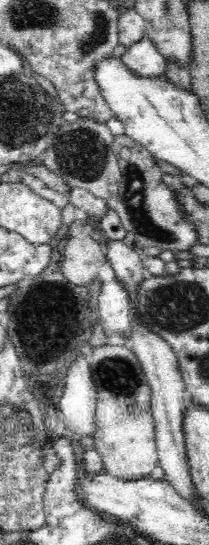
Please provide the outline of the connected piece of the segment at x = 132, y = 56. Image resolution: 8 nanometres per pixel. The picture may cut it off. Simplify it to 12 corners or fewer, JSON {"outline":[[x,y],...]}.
{"outline":[[145,36],[122,56],[142,78],[165,76],[166,58]]}

